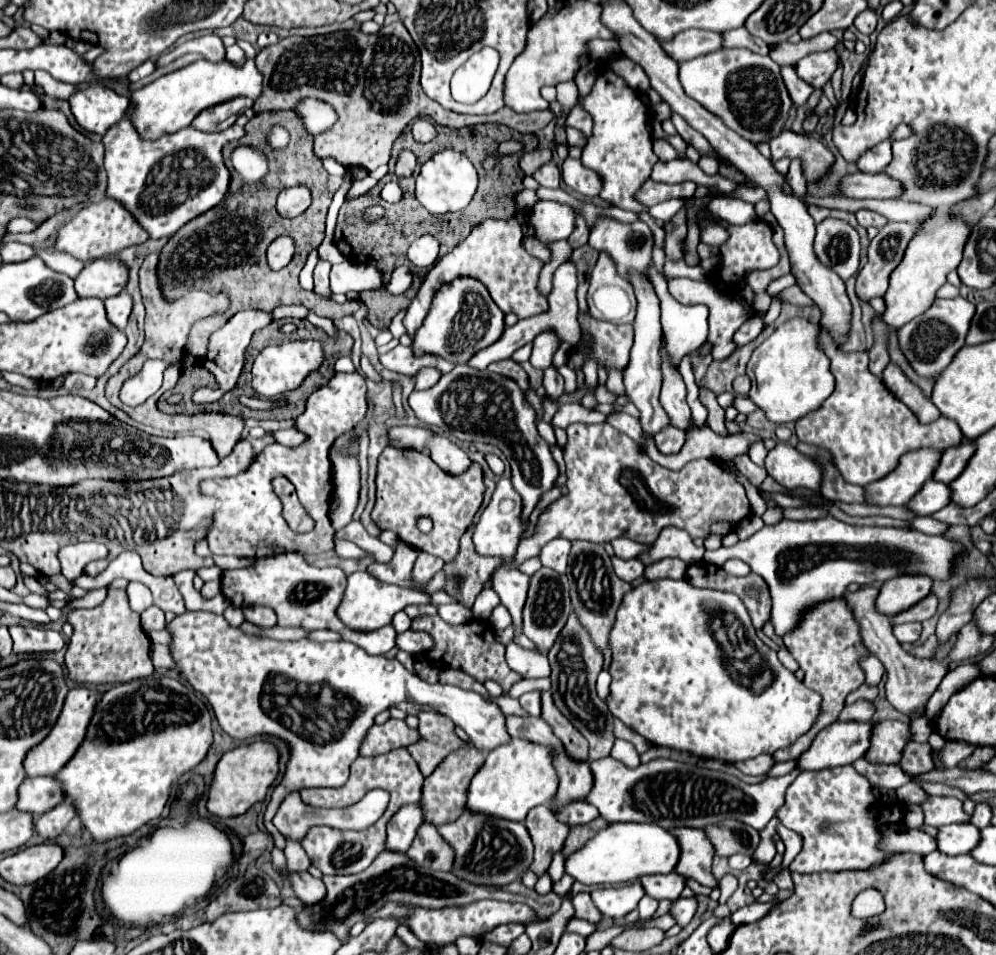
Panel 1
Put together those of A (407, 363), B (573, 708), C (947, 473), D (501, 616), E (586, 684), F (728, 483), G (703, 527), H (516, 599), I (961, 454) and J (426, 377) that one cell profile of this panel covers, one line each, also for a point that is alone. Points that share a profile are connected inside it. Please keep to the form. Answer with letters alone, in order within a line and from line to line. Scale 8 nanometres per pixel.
A
B E
C I
D
F G
H
J

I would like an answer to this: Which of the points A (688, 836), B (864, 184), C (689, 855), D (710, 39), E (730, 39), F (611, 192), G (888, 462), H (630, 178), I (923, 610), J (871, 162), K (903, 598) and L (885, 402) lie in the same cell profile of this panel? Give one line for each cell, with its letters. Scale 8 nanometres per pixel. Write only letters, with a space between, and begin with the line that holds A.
A C
B
D
E
F H
G L
I
J
K

